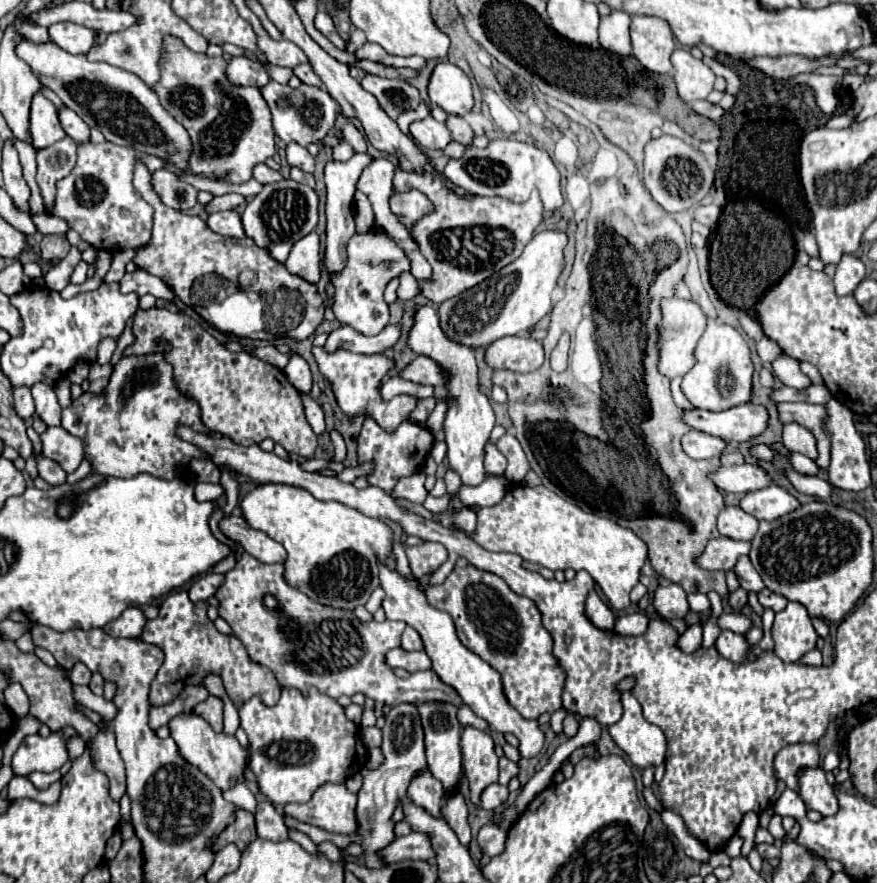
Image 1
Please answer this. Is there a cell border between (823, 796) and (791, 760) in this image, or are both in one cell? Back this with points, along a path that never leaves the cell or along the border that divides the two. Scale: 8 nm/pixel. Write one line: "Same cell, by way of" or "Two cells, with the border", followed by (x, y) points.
Two cells, with the border (797, 793), (798, 780), (796, 777), (796, 773), (798, 772), (798, 769), (817, 767), (818, 765), (820, 765)

